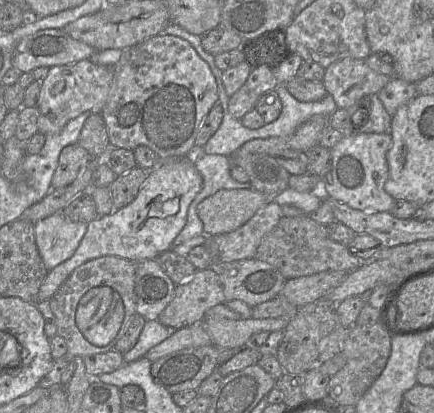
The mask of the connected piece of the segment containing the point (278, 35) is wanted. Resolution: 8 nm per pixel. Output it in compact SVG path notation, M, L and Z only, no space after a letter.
M285 28L266 31L243 40L239 49L253 68L265 65L273 69L292 54L286 43Z

